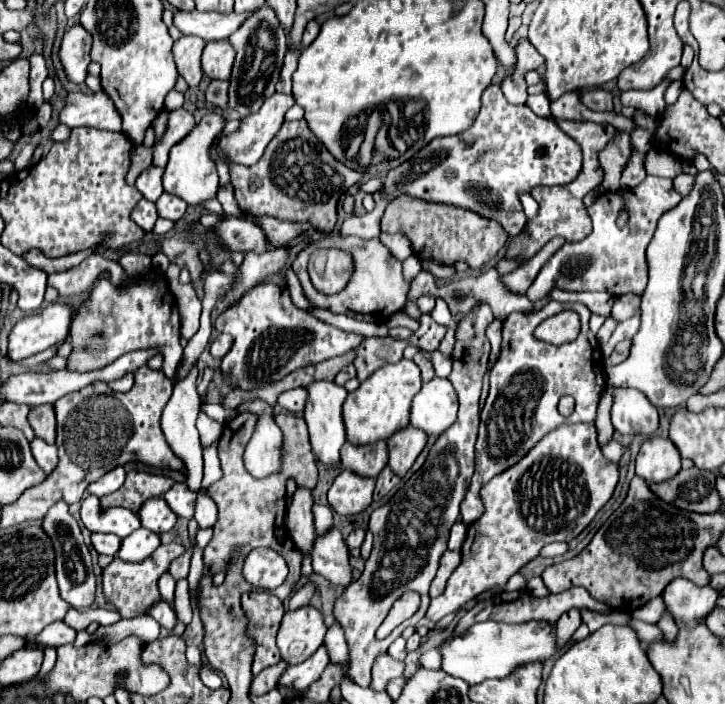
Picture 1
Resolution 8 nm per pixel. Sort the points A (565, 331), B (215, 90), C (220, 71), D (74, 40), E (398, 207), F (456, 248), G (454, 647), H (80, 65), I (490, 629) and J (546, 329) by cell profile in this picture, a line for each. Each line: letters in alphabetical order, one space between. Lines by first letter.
A J
B
C
D H
E F
G I

